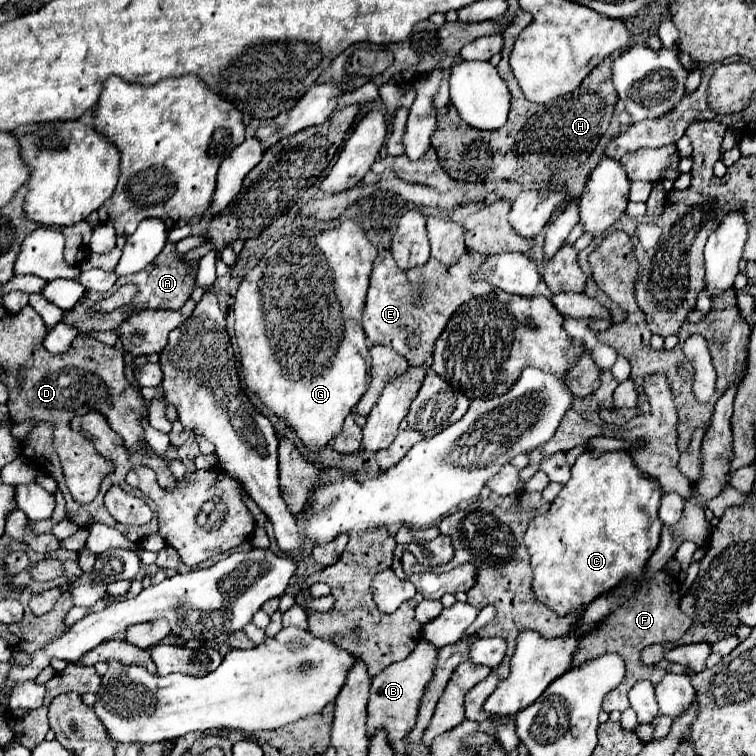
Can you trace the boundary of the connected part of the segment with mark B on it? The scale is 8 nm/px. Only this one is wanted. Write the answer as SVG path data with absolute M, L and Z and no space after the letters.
M421 640L405 660L387 666L381 674L377 674L373 678L371 696L369 696L369 704L367 704L367 734L369 734L369 738L377 730L385 730L389 742L395 742L395 740L405 738L411 732L411 728L415 724L415 716L417 716L417 704L423 696L425 684L433 678L435 656L437 656L437 650L431 644L425 644Z

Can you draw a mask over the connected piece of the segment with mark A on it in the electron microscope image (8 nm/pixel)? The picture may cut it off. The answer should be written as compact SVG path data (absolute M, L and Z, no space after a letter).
M167 242L161 256L157 256L157 260L153 260L153 264L149 264L149 268L143 268L141 272L119 278L119 282L115 286L119 288L123 284L135 284L137 286L137 294L129 302L129 314L143 310L143 306L145 308L177 310L191 298L191 292L193 292L193 286L195 286L195 276L193 276L193 268L183 260L183 254L175 252L175 244Z

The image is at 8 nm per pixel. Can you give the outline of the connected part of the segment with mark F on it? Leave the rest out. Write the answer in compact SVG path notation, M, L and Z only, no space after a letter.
M663 570L657 572L655 578L651 578L647 584L643 584L641 590L635 592L635 596L631 596L619 610L615 610L613 616L609 616L609 620L605 620L597 632L587 634L581 640L579 650L575 654L575 660L573 660L573 666L581 666L589 660L589 646L597 646L597 654L603 654L603 652L621 654L625 664L627 664L627 672L625 672L623 682L603 698L603 710L605 712L611 712L611 710L623 712L625 708L629 708L627 694L635 682L649 680L653 684L659 684L659 680L667 674L667 670L663 670L663 668L645 666L641 662L639 654L645 646L651 646L657 642L679 640L687 632L687 628L691 626L691 620L687 620L687 616L679 610L679 600L681 600L679 590L681 588L669 588L669 574L667 572L663 572Z

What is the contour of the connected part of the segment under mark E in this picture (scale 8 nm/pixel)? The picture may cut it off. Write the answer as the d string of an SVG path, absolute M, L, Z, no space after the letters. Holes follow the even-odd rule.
M465 252L453 266L445 266L439 260L431 258L427 264L411 270L397 268L391 254L385 254L383 260L375 262L371 270L371 284L363 314L363 330L369 344L389 344L395 352L405 356L411 366L421 366L427 358L433 356L435 340L445 330L449 318L455 310L472 298L493 292L495 288L485 282L473 282L471 272L479 268L479 264L487 256L477 252ZM417 336L419 348L411 350L407 346L407 338Z

